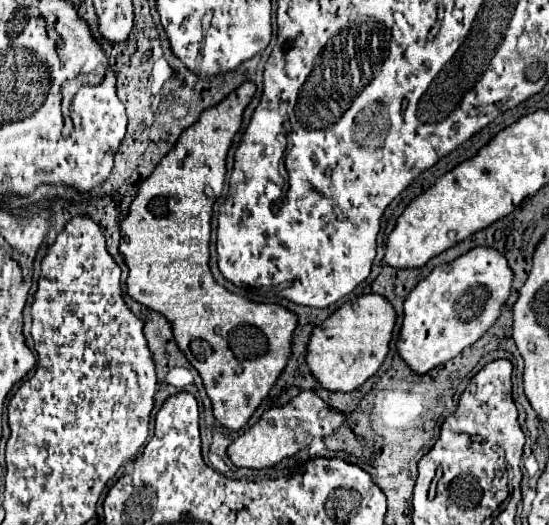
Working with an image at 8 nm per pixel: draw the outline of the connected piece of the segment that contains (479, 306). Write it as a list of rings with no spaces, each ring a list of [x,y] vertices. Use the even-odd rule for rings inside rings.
[[[474,247],[452,263],[434,267],[404,301],[404,323],[396,343],[400,357],[418,375],[424,375],[460,355],[496,323],[502,305],[510,297],[512,279],[514,271],[508,267],[506,257],[486,247]]]

